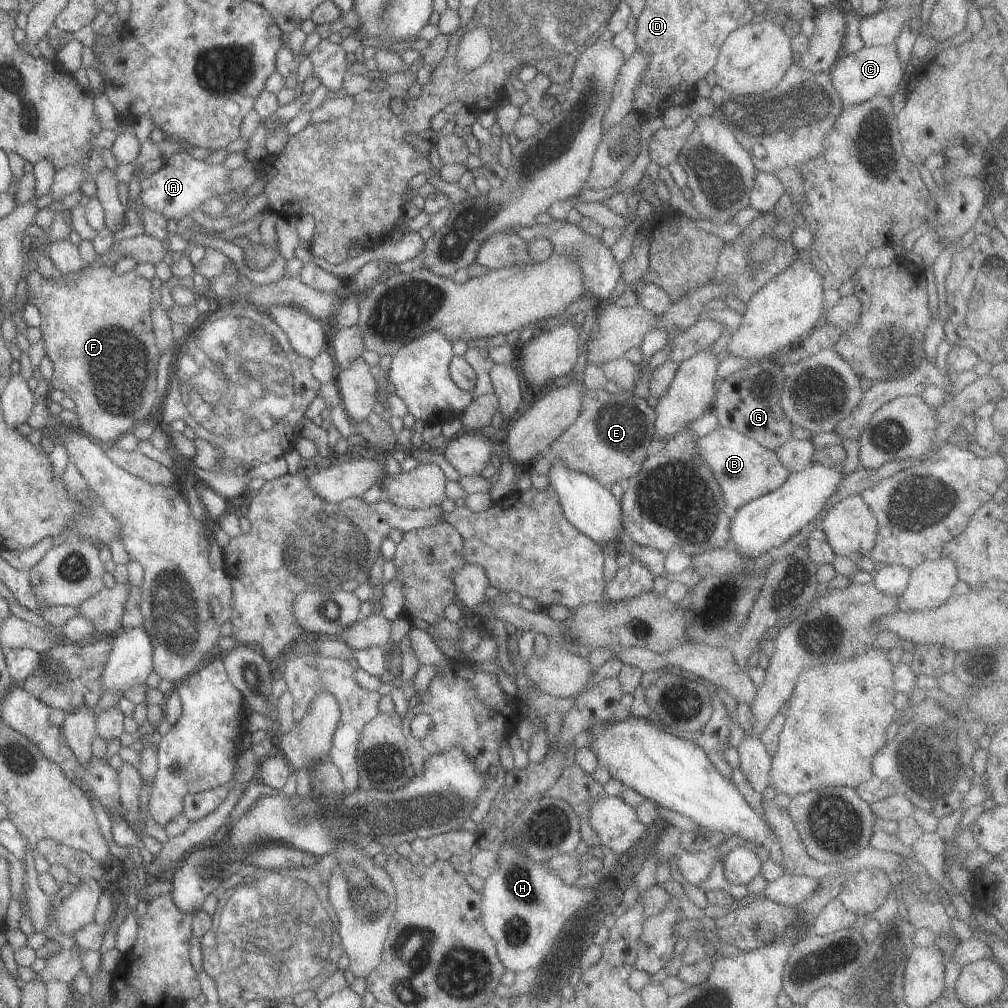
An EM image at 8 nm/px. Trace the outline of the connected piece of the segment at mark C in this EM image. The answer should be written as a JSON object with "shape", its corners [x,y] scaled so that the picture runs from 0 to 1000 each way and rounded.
{"shape":[[[882,42],[882,44],[856,46],[850,52],[839,55],[837,58],[830,57],[821,73],[825,87],[830,91],[835,106],[838,106],[858,101],[866,95],[883,97],[894,81],[896,71],[890,57],[888,42]]]}

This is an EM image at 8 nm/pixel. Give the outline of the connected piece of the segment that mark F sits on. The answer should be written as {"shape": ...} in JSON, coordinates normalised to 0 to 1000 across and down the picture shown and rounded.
{"shape":[[[93,258],[88,263],[84,263],[72,271],[62,272],[55,269],[48,276],[43,276],[37,268],[33,268],[26,274],[26,277],[27,299],[32,301],[40,311],[38,325],[41,327],[44,352],[51,357],[51,361],[54,364],[51,377],[47,380],[48,383],[56,387],[61,387],[65,395],[72,398],[74,402],[73,409],[76,411],[73,424],[80,425],[86,433],[89,433],[92,437],[102,438],[104,442],[111,441],[119,434],[131,429],[136,421],[145,419],[148,416],[146,411],[148,411],[148,407],[152,405],[152,399],[154,399],[154,369],[160,363],[160,359],[158,357],[158,349],[154,345],[149,323],[150,300],[152,299],[152,287],[149,278],[142,277],[131,269],[124,270],[123,272],[115,272],[112,270],[112,264],[99,262],[98,258]]]}

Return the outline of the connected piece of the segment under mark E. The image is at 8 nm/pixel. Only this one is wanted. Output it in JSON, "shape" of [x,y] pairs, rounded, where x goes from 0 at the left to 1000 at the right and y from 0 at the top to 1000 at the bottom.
{"shape":[[[580,386],[570,418],[547,438],[529,460],[526,470],[541,472],[549,456],[557,456],[561,464],[582,470],[600,483],[624,475],[634,468],[642,453],[642,443],[648,436],[649,405],[638,395],[624,389]]]}

